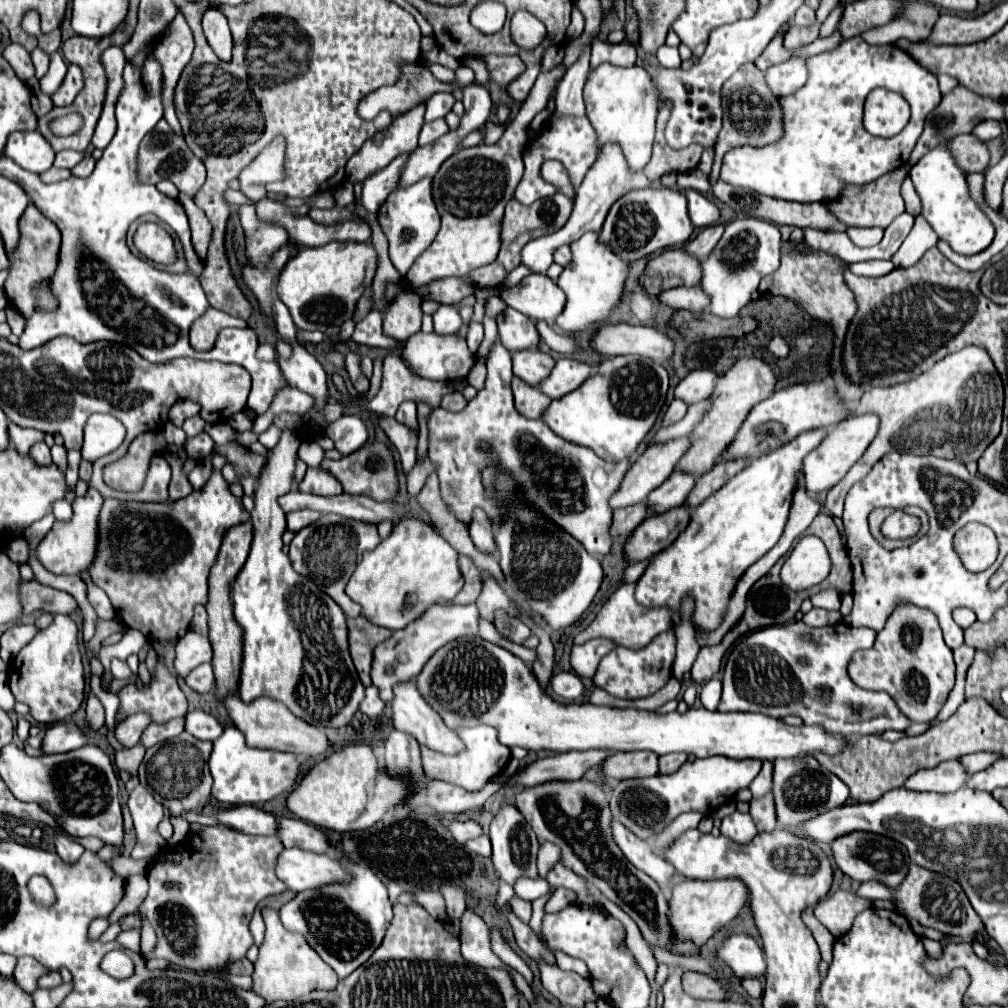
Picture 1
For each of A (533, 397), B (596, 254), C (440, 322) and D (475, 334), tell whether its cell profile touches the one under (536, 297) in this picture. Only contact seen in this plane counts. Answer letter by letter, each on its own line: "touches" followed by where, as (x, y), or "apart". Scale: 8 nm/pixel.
A: apart
B: touches (564, 304)
C: apart
D: apart

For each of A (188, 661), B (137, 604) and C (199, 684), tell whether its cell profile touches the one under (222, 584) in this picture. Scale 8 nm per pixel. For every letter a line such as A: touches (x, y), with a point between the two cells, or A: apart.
A: touches (212, 648)
B: touches (218, 556)
C: touches (214, 677)

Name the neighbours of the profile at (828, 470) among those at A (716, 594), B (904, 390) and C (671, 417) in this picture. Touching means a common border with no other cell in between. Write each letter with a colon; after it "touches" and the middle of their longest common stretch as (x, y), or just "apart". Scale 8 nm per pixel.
A: touches (809, 453)
B: touches (872, 440)
C: apart

